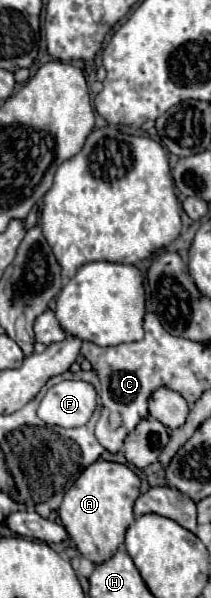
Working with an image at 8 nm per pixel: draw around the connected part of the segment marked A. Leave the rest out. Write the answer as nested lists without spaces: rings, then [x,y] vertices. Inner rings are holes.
[[[97,459],[65,493],[59,517],[77,549],[91,557],[93,563],[109,559],[123,543],[125,531],[133,517],[133,503],[139,497],[139,477],[127,465]]]

